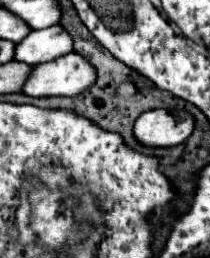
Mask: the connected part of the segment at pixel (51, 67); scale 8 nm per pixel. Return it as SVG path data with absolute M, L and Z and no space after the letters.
M64 54L48 64L38 64L22 92L28 96L78 96L96 80L96 68L80 54Z

